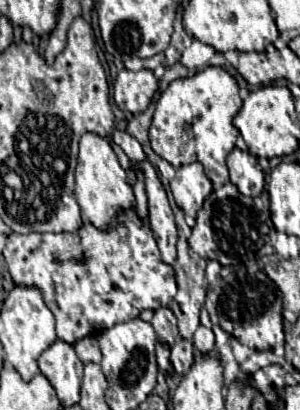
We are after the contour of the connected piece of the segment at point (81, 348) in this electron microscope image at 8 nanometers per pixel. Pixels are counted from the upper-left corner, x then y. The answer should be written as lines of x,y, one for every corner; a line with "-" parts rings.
85,336
81,340
75,342
75,352
77,356
87,364
87,362
101,362
101,350
99,350
99,342
95,336

